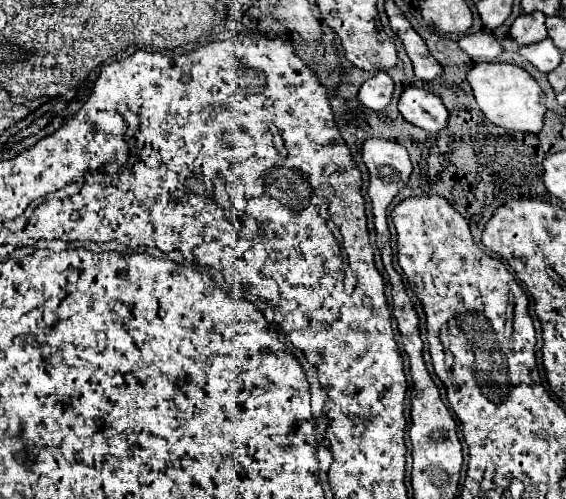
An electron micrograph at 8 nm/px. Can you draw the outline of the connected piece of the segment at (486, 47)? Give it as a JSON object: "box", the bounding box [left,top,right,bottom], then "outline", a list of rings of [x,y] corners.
{"box":[458,32,502,62],"outline":[[[476,32],[476,34],[466,34],[458,40],[458,46],[474,60],[484,60],[484,62],[492,62],[500,56],[502,46],[500,42],[486,32]]]}

